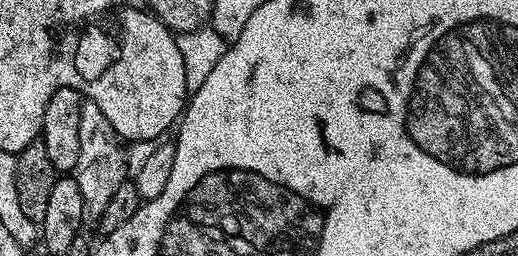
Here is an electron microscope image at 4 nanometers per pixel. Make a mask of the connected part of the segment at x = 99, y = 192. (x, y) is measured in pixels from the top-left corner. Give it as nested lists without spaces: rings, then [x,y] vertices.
[[[82,102],[79,113],[79,161],[75,178],[79,193],[83,193],[83,217],[86,224],[100,224],[103,209],[107,209],[107,201],[111,201],[119,185],[127,182],[127,154],[124,146],[126,144],[121,134],[115,125],[111,125],[111,121],[107,121],[103,109],[99,109],[97,103]]]

